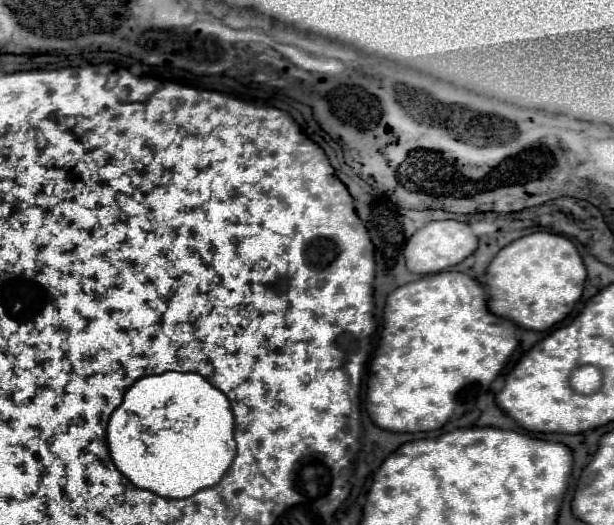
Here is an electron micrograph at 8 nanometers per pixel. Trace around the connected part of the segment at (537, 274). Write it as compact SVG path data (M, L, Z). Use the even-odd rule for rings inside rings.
M534 232L504 246L486 272L488 308L528 330L548 330L560 324L580 300L586 280L576 246L562 234Z

